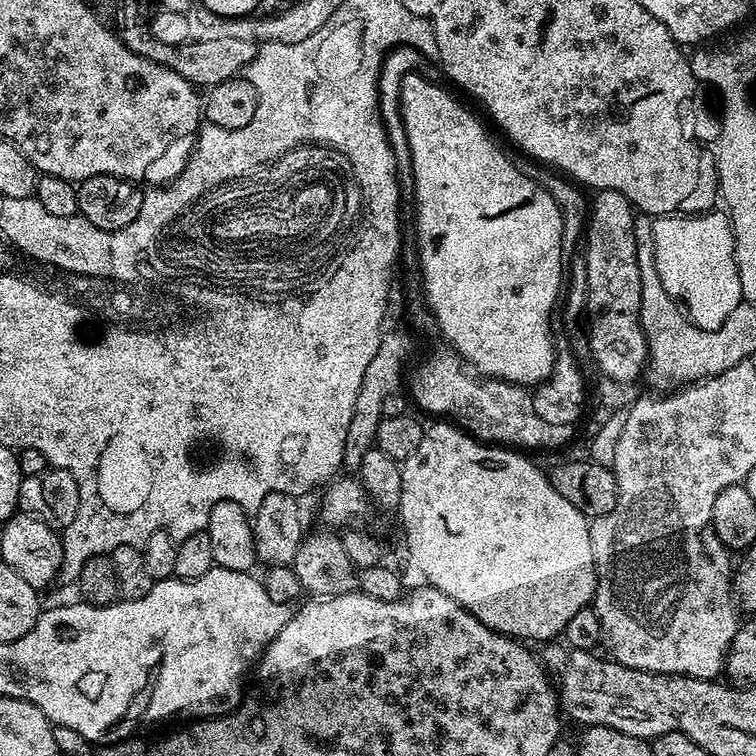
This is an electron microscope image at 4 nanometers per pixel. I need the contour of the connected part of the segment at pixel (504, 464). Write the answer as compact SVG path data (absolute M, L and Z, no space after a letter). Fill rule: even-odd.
M432 422L432 425L429 423L425 427L424 437L418 445L418 450L414 450L414 454L410 454L410 458L402 462L404 497L398 509L398 517L400 516L400 524L404 527L404 540L412 551L412 564L422 575L428 576L429 585L442 590L442 594L454 598L454 602L458 602L470 614L477 616L487 628L503 632L505 636L519 638L524 642L532 642L528 640L548 642L563 633L566 622L570 622L570 618L574 618L578 610L593 603L596 594L596 566L588 529L589 517L582 515L574 506L570 506L570 502L566 502L566 498L562 498L562 494L554 490L549 473L545 469L543 472L534 461L527 460L524 456L527 455L508 446L493 446L469 434L455 423Z

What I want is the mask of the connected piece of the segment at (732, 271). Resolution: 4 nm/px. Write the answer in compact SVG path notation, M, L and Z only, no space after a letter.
M711 210L699 214L669 214L655 217L651 224L655 268L663 288L673 299L679 299L685 315L697 328L711 332L720 329L743 303L735 236L727 213Z

